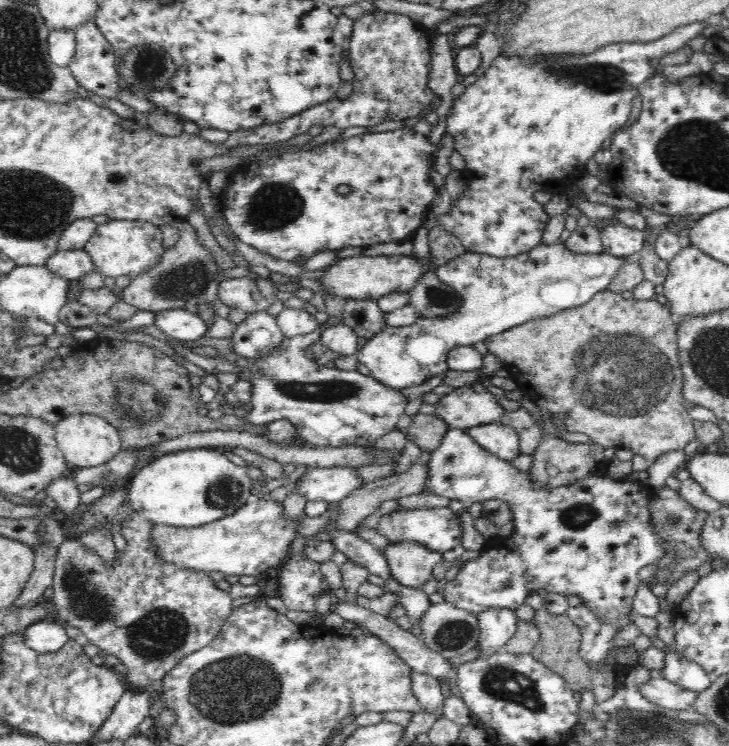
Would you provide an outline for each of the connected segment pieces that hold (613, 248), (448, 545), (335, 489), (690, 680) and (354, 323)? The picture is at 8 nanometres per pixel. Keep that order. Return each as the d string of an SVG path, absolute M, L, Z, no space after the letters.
M624 224L606 226L601 231L603 252L617 257L633 258L644 248L646 232Z
M450 507L419 508L398 511L395 509L389 514L384 514L378 520L375 532L382 534L388 542L417 542L428 550L444 553L452 550L462 542L461 518L456 516Z
M352 467L308 468L293 490L308 501L338 502L363 484Z
M668 645L663 652L666 654L664 668L661 670L664 679L696 693L710 687L710 677L697 663L686 659L682 653L675 648L669 648Z
M348 299L342 316L342 322L352 328L357 336L362 336L362 338L370 339L378 332L382 332L387 326L386 313L380 310L378 302L374 300Z

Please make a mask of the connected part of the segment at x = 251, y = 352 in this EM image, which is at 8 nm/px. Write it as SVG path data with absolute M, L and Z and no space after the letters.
M250 312L247 318L237 324L232 336L233 350L239 358L260 358L280 346L285 334L278 326L277 317L266 312Z

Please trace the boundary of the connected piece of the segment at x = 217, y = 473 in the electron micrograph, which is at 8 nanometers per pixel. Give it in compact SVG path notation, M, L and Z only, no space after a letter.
M188 449L154 457L131 476L129 502L131 509L152 523L175 527L197 527L234 514L251 500L253 480L246 473L246 467L232 463L221 450Z

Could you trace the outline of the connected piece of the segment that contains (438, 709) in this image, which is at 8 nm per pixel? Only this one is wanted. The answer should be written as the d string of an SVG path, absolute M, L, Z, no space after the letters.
M412 671L412 690L418 700L420 710L432 712L437 718L444 717L444 692L439 680L428 674Z

